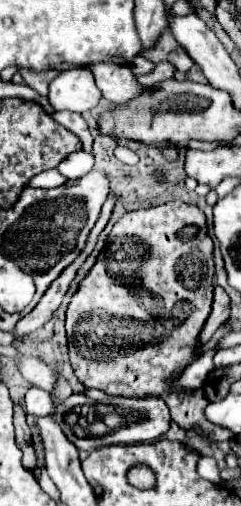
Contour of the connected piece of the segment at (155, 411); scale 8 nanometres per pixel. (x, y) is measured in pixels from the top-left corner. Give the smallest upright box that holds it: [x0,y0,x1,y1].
[25,388,171,452]

